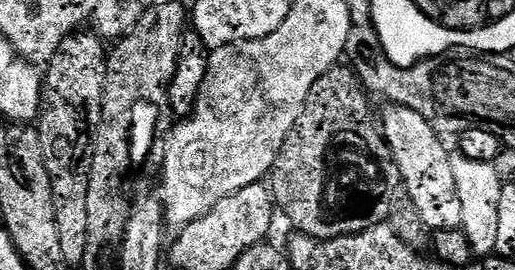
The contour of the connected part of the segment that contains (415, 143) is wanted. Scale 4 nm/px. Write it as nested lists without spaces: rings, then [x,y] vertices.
[[[384,103],[381,108],[381,127],[383,136],[391,151],[393,162],[399,171],[402,191],[417,206],[421,222],[432,233],[441,230],[462,229],[461,198],[457,198],[457,182],[453,179],[452,153],[447,152],[444,137],[417,114],[405,106]]]

